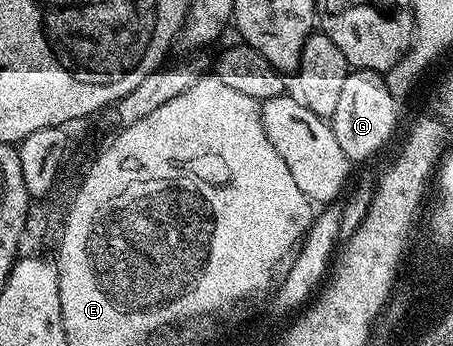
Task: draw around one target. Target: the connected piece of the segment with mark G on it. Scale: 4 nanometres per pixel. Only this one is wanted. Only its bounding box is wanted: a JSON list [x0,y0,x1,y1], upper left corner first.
[331,69,398,163]

